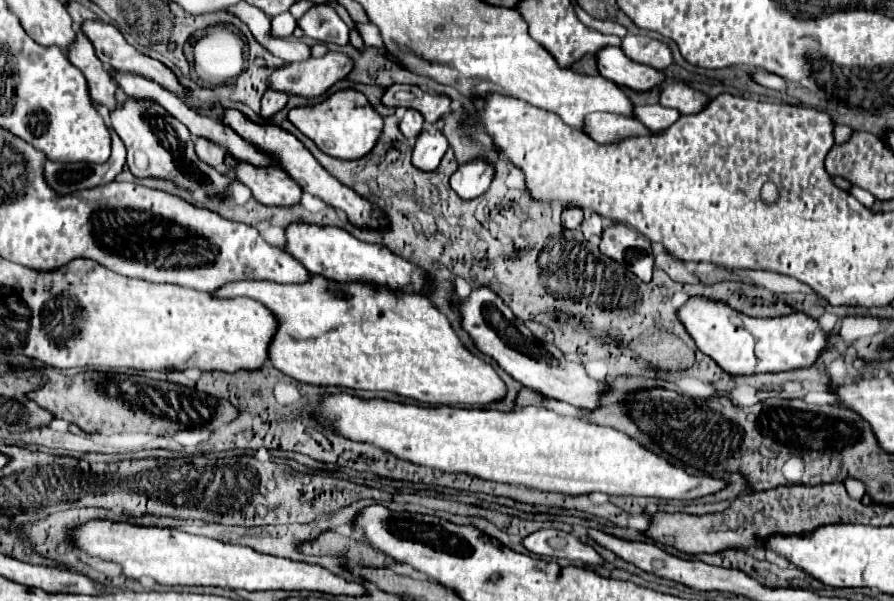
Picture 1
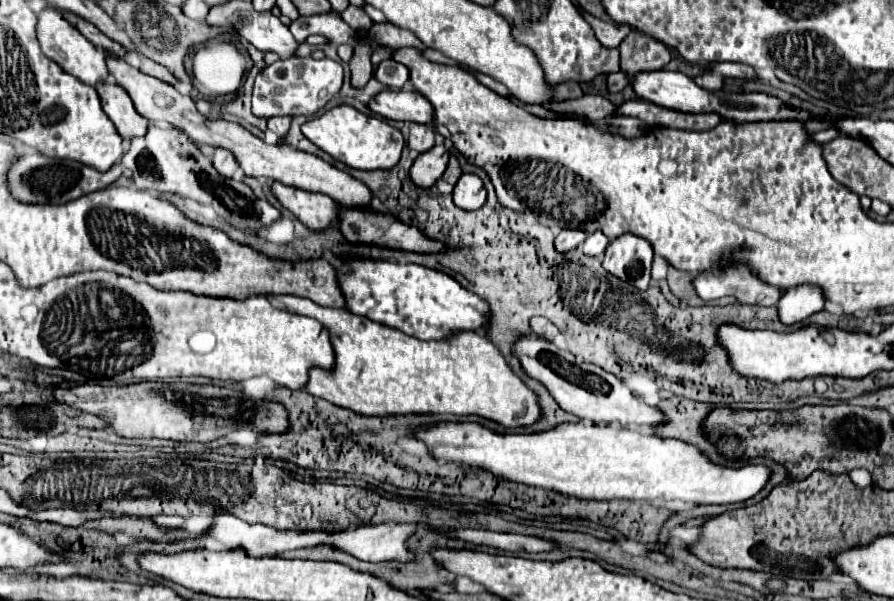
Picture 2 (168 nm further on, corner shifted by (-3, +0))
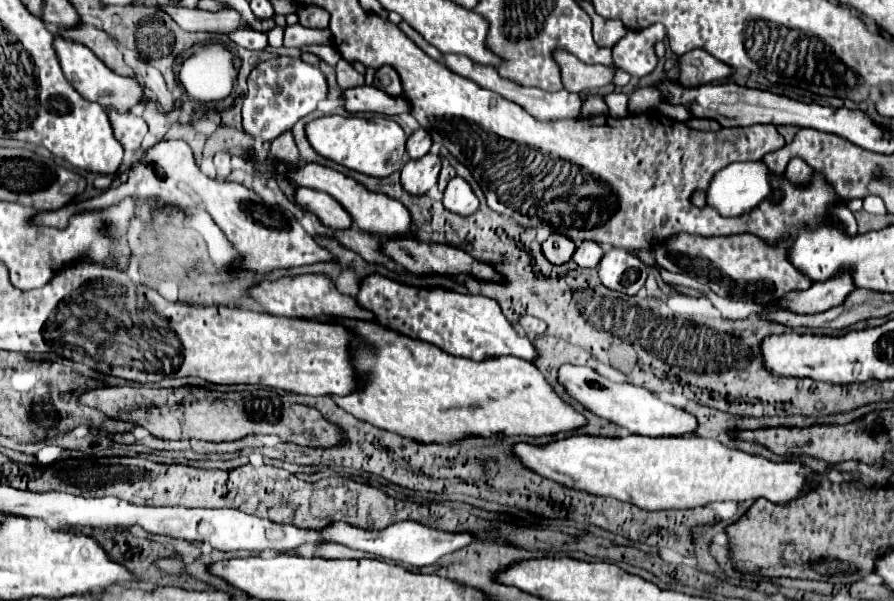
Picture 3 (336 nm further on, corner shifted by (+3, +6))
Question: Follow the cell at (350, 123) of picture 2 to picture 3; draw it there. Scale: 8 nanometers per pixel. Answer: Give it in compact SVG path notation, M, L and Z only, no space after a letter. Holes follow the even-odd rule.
M324 116L318 120L312 120L306 126L306 136L308 142L312 144L312 148L336 162L342 164L350 170L356 170L360 174L366 176L374 176L374 178L386 178L390 174L394 174L396 170L402 168L402 156L406 152L404 144L406 144L406 136L404 130L388 118L358 118L358 116Z

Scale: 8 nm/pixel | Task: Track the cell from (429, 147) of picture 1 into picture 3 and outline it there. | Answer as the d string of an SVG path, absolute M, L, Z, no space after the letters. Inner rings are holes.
M428 154L420 160L410 160L400 170L400 184L412 196L426 194L436 182L440 174L440 156Z

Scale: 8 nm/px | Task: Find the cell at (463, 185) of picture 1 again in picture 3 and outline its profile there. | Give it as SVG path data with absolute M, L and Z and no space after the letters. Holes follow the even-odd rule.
M460 176L452 178L444 190L442 204L446 210L458 214L458 216L470 216L478 210L478 198L474 196L468 182Z

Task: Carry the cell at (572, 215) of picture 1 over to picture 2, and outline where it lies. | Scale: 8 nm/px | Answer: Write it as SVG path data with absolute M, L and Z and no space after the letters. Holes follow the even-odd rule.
M562 230L556 236L556 250L560 252L568 252L572 248L576 248L580 242L586 240L586 230Z

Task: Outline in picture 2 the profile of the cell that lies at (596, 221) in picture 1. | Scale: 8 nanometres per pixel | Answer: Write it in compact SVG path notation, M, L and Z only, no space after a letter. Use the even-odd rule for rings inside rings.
M596 230L594 234L590 234L586 240L584 240L584 254L588 256L600 256L604 254L606 246L608 246L608 238L602 234L602 230Z

